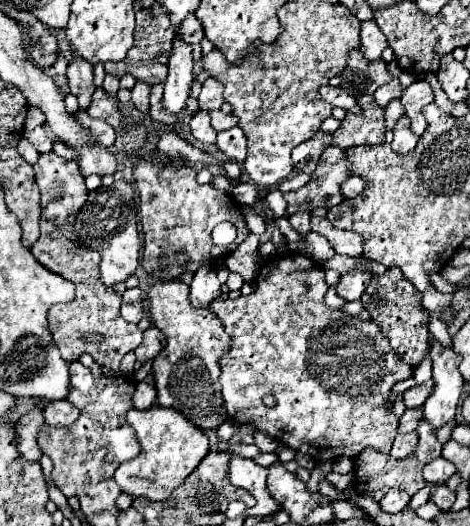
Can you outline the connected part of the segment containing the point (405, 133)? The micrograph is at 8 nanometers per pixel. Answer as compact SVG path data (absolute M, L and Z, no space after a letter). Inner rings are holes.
M403 114L395 126L393 126L393 142L391 142L391 148L397 152L397 154L407 154L409 150L413 150L413 146L417 144L419 136L415 136L409 128L409 118Z

